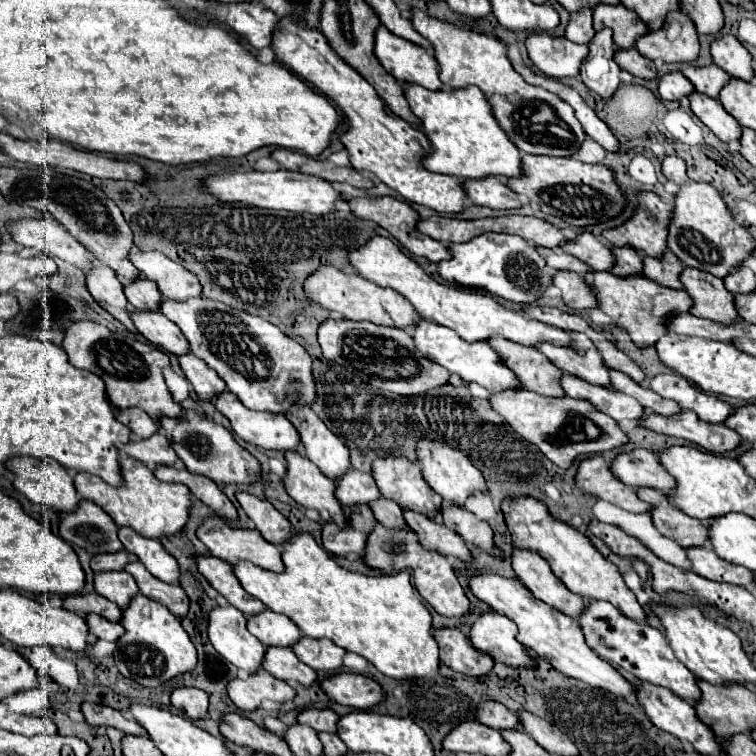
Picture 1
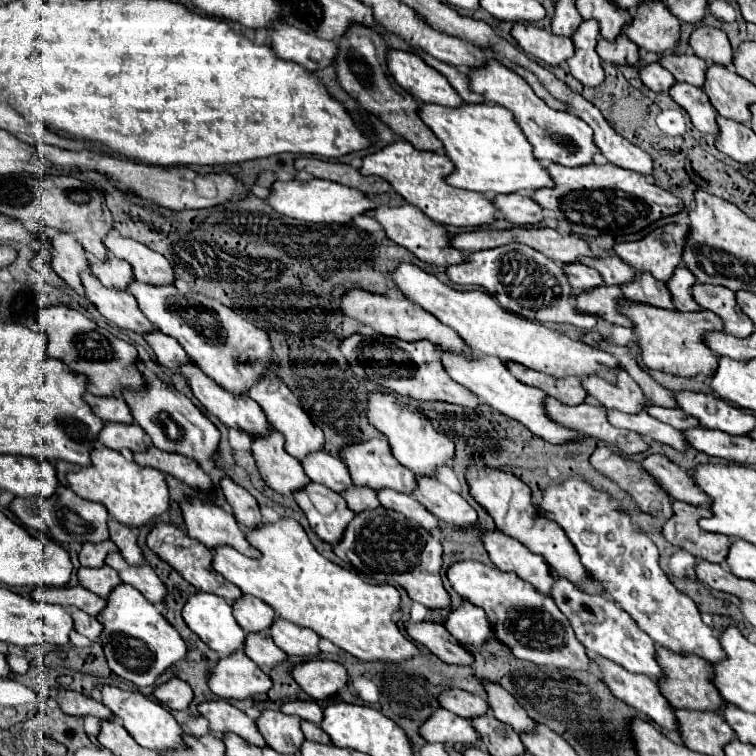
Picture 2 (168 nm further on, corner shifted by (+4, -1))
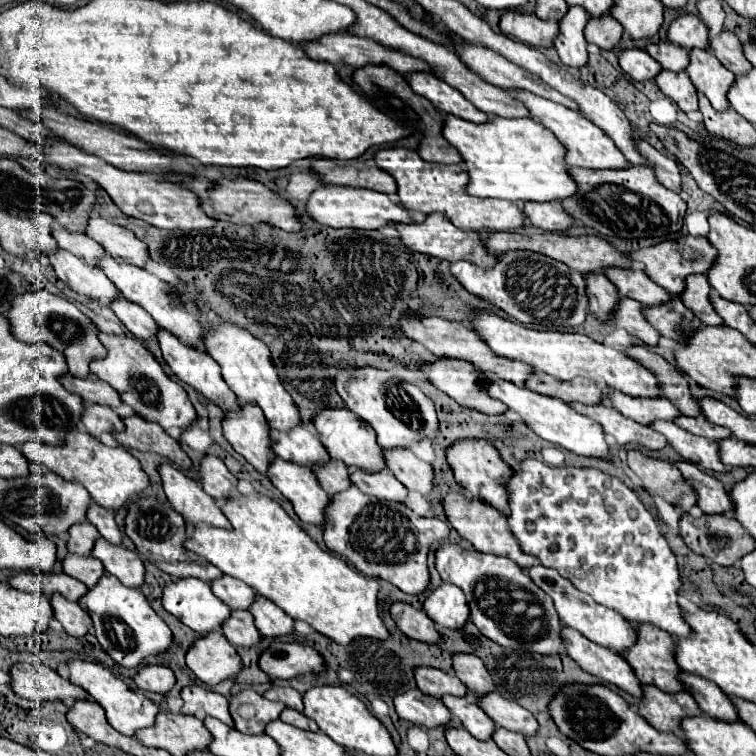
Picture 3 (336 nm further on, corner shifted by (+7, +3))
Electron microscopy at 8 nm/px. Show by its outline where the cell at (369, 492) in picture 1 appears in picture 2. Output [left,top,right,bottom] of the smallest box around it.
[302,452,354,494]

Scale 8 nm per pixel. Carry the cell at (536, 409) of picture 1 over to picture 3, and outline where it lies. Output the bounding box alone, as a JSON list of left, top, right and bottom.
[571,404,669,450]

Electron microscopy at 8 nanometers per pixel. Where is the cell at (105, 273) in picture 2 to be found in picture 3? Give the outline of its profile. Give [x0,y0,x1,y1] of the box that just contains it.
[53,228,105,266]

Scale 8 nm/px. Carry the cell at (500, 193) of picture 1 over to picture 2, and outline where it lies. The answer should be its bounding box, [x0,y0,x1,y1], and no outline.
[492,192,542,226]

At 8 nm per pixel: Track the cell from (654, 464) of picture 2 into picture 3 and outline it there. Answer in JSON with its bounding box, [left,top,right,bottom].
[677,462,735,514]

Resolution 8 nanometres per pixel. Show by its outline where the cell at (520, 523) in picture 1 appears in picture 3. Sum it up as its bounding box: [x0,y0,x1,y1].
[447,438,507,514]

